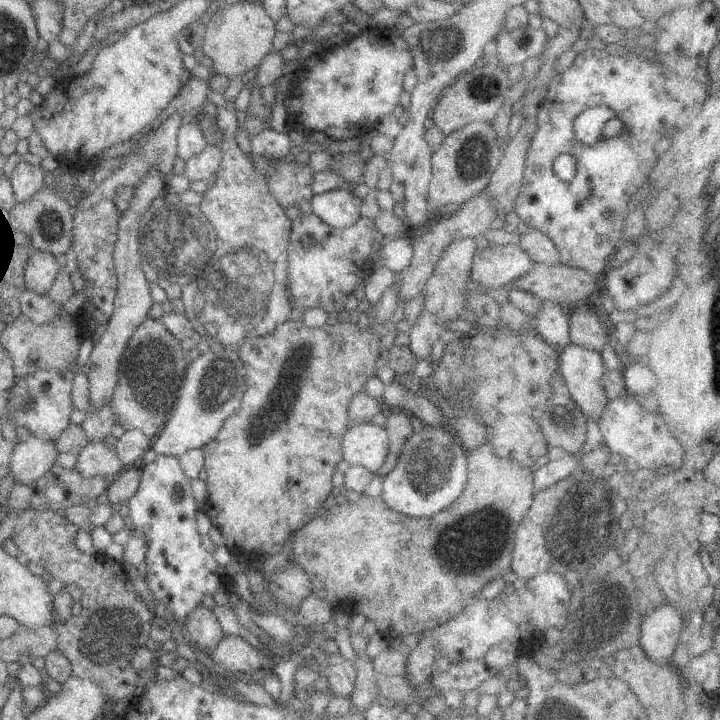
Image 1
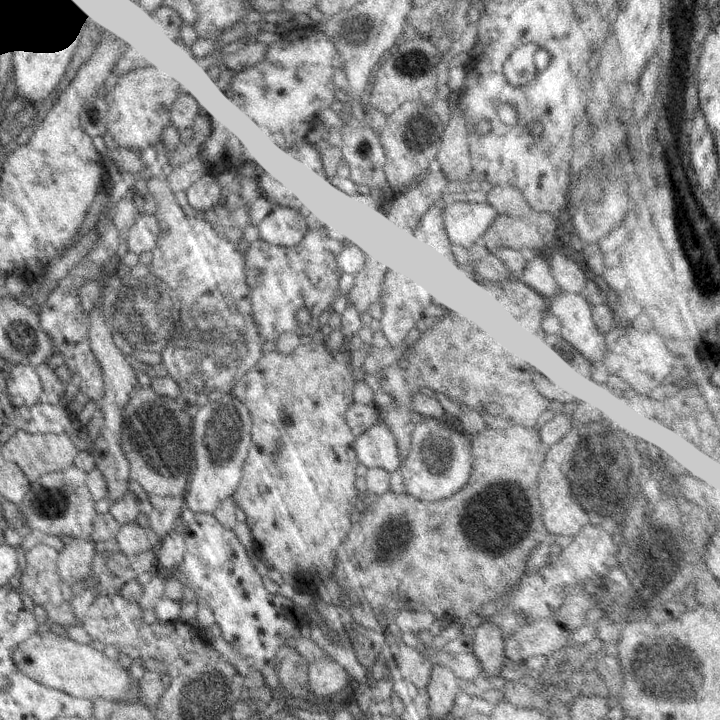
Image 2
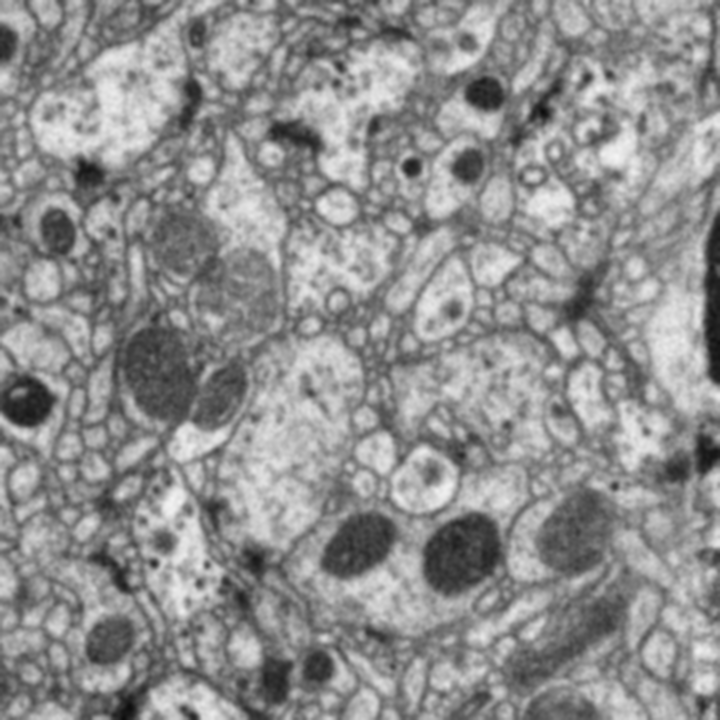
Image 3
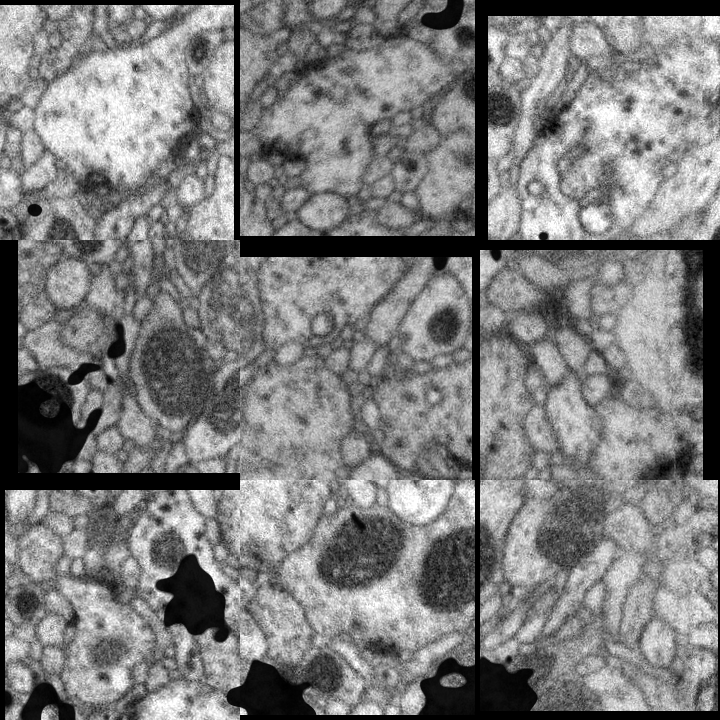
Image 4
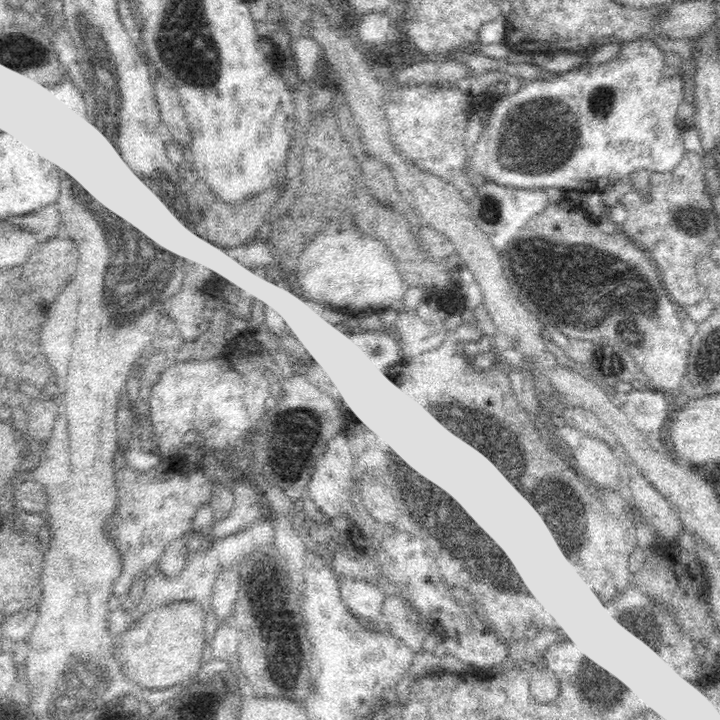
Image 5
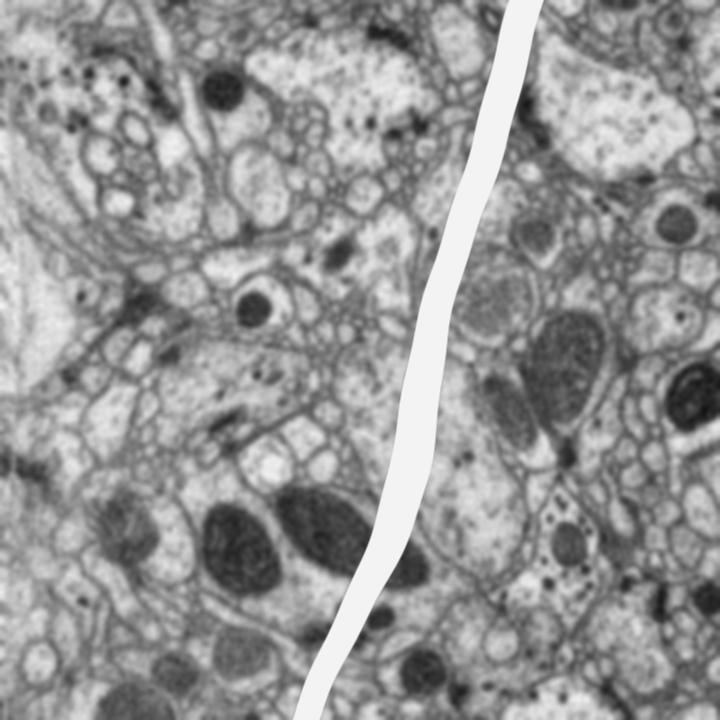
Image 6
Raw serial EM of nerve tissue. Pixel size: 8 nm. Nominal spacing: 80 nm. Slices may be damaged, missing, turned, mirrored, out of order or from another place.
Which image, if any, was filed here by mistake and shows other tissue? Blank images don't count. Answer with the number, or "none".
5

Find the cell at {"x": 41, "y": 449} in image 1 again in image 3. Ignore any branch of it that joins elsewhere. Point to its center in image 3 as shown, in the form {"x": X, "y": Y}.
{"x": 25, "y": 479}

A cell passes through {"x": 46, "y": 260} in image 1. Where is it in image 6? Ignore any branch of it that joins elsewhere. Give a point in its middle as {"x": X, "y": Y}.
{"x": 699, "y": 269}

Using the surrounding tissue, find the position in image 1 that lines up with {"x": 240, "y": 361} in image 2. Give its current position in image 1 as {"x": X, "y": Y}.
{"x": 259, "y": 324}

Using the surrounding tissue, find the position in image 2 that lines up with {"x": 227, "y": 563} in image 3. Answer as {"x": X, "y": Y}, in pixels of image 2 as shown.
{"x": 287, "y": 595}

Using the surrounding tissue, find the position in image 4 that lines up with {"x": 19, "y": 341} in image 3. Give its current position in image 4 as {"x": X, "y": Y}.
{"x": 43, "y": 341}

